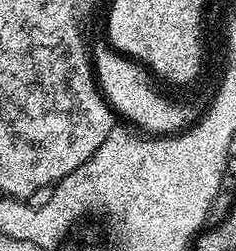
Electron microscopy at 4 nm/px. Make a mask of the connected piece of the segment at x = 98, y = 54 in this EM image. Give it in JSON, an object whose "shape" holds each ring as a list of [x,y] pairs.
{"shape":[[[102,38],[96,41],[94,47],[92,45],[91,61],[94,67],[94,77],[98,81],[98,86],[101,87],[102,94],[105,95],[106,101],[113,106],[114,111],[120,117],[125,116],[139,126],[138,129],[146,133],[155,136],[181,133],[184,129],[189,129],[211,103],[209,84],[203,88],[203,94],[196,99],[186,98],[186,100],[177,102],[164,96],[153,86],[154,79],[146,67],[105,44]]]}

